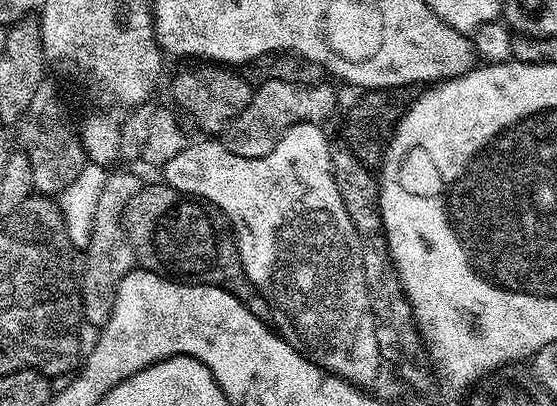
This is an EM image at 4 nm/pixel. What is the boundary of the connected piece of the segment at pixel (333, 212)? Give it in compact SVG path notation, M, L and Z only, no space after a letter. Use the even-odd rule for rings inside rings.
M318 122L314 123L294 123L285 134L277 141L277 145L271 152L265 153L265 157L237 157L222 141L213 140L207 137L204 143L188 142L186 147L177 153L168 163L162 164L162 182L166 186L172 187L174 191L180 191L184 197L194 197L204 203L211 204L227 218L231 225L231 230L235 236L235 243L239 246L239 256L241 265L253 281L253 285L263 296L269 306L271 306L271 319L277 328L278 334L282 335L288 343L292 343L298 351L309 361L313 361L318 367L322 367L324 372L339 375L345 381L354 383L356 387L364 389L370 388L370 383L379 375L381 360L379 358L379 346L377 345L377 333L375 332L375 318L373 309L369 305L369 293L365 289L365 273L359 267L361 265L361 249L359 248L359 238L353 229L353 221L349 221L349 213L345 213L345 205L341 201L341 193L337 193L337 181L333 181L333 165L331 164L332 144L327 144L327 135L319 128ZM330 263L351 263L352 271L347 271L336 283L327 284L327 279L323 274L327 271Z

